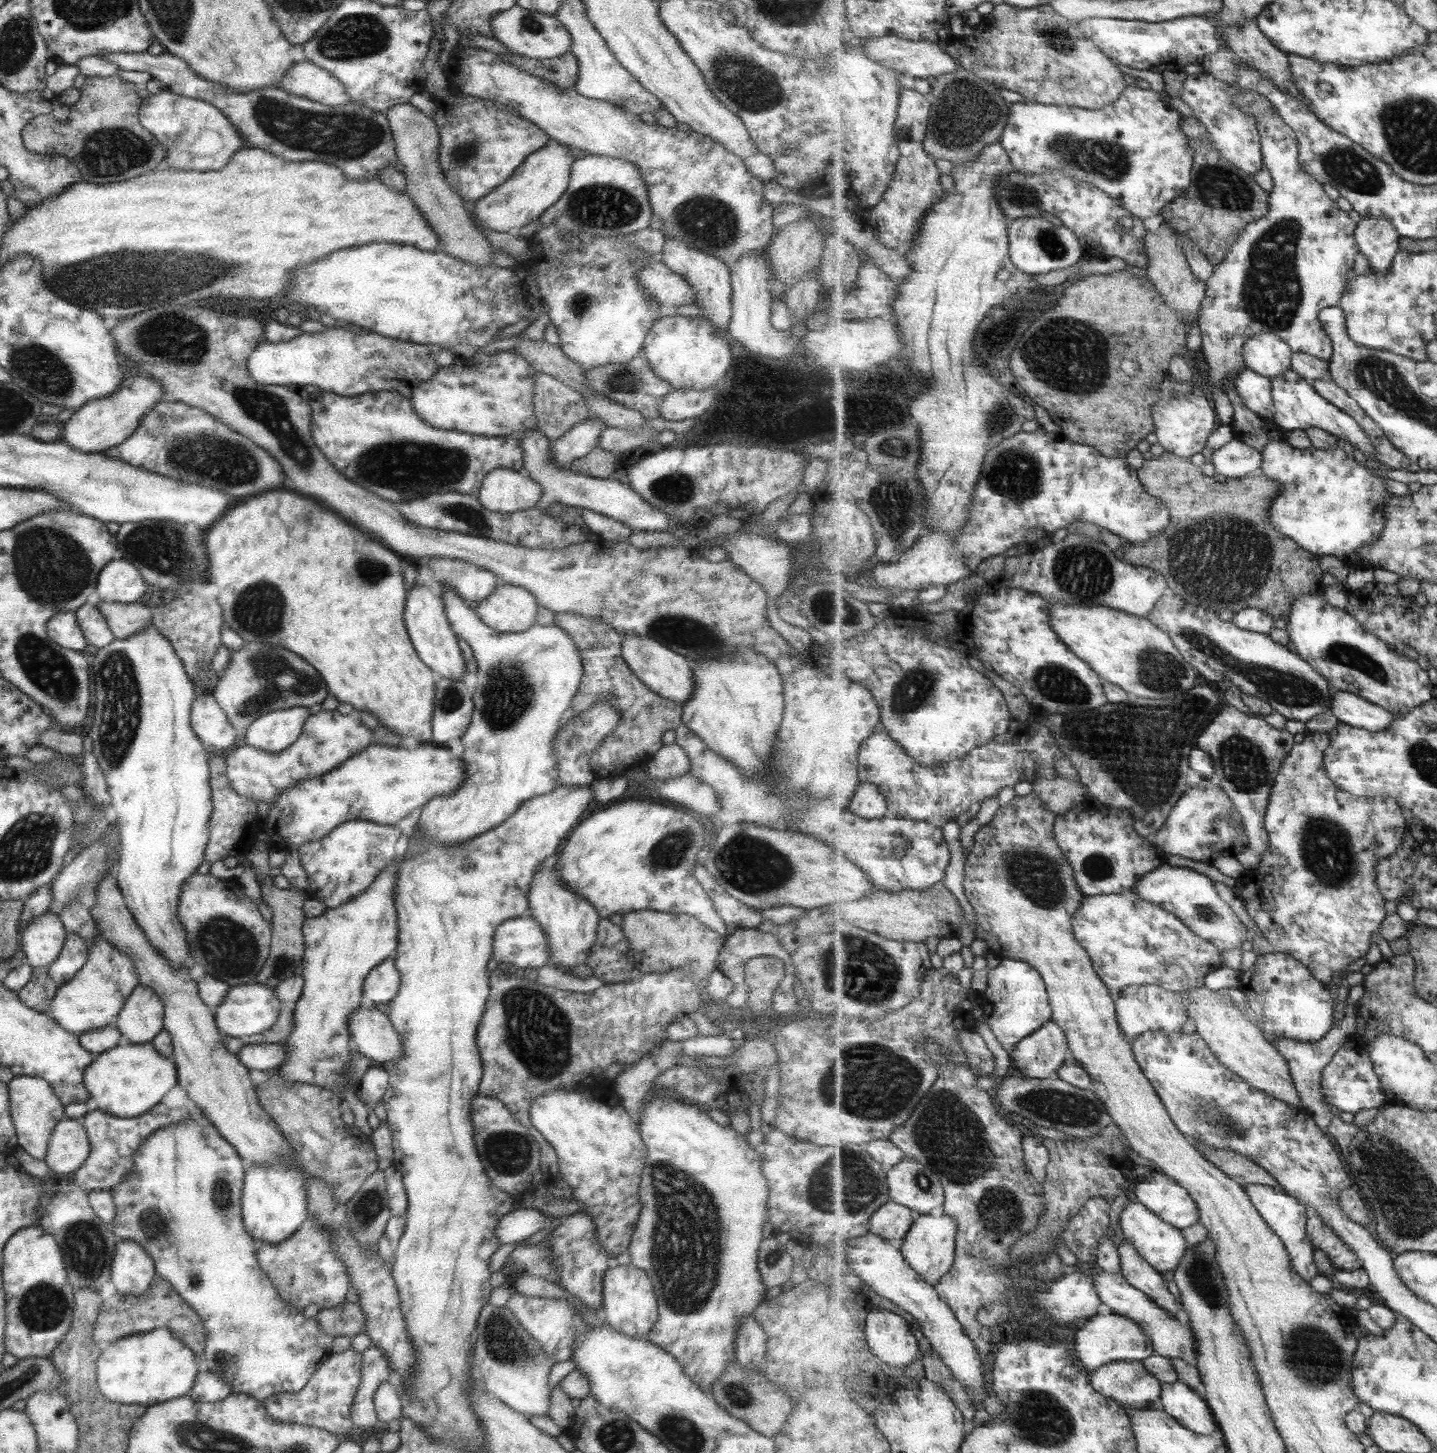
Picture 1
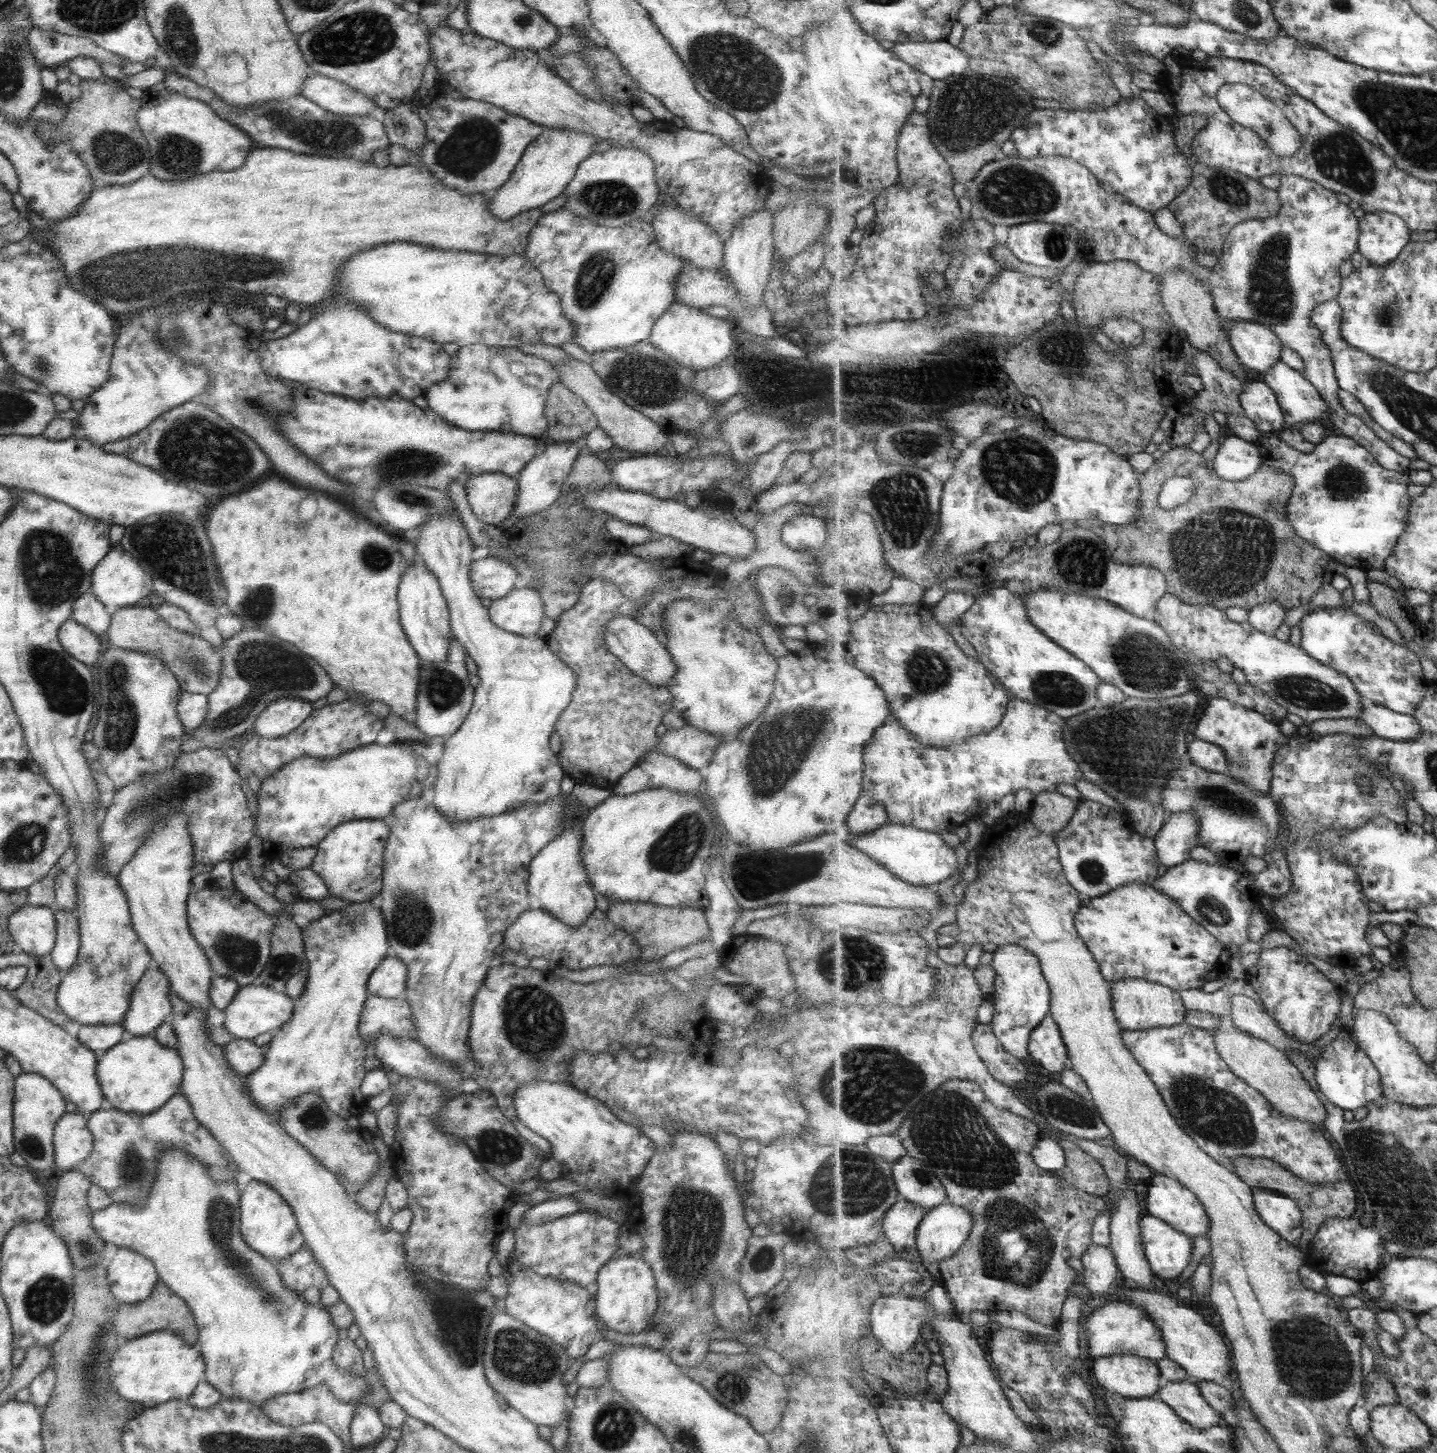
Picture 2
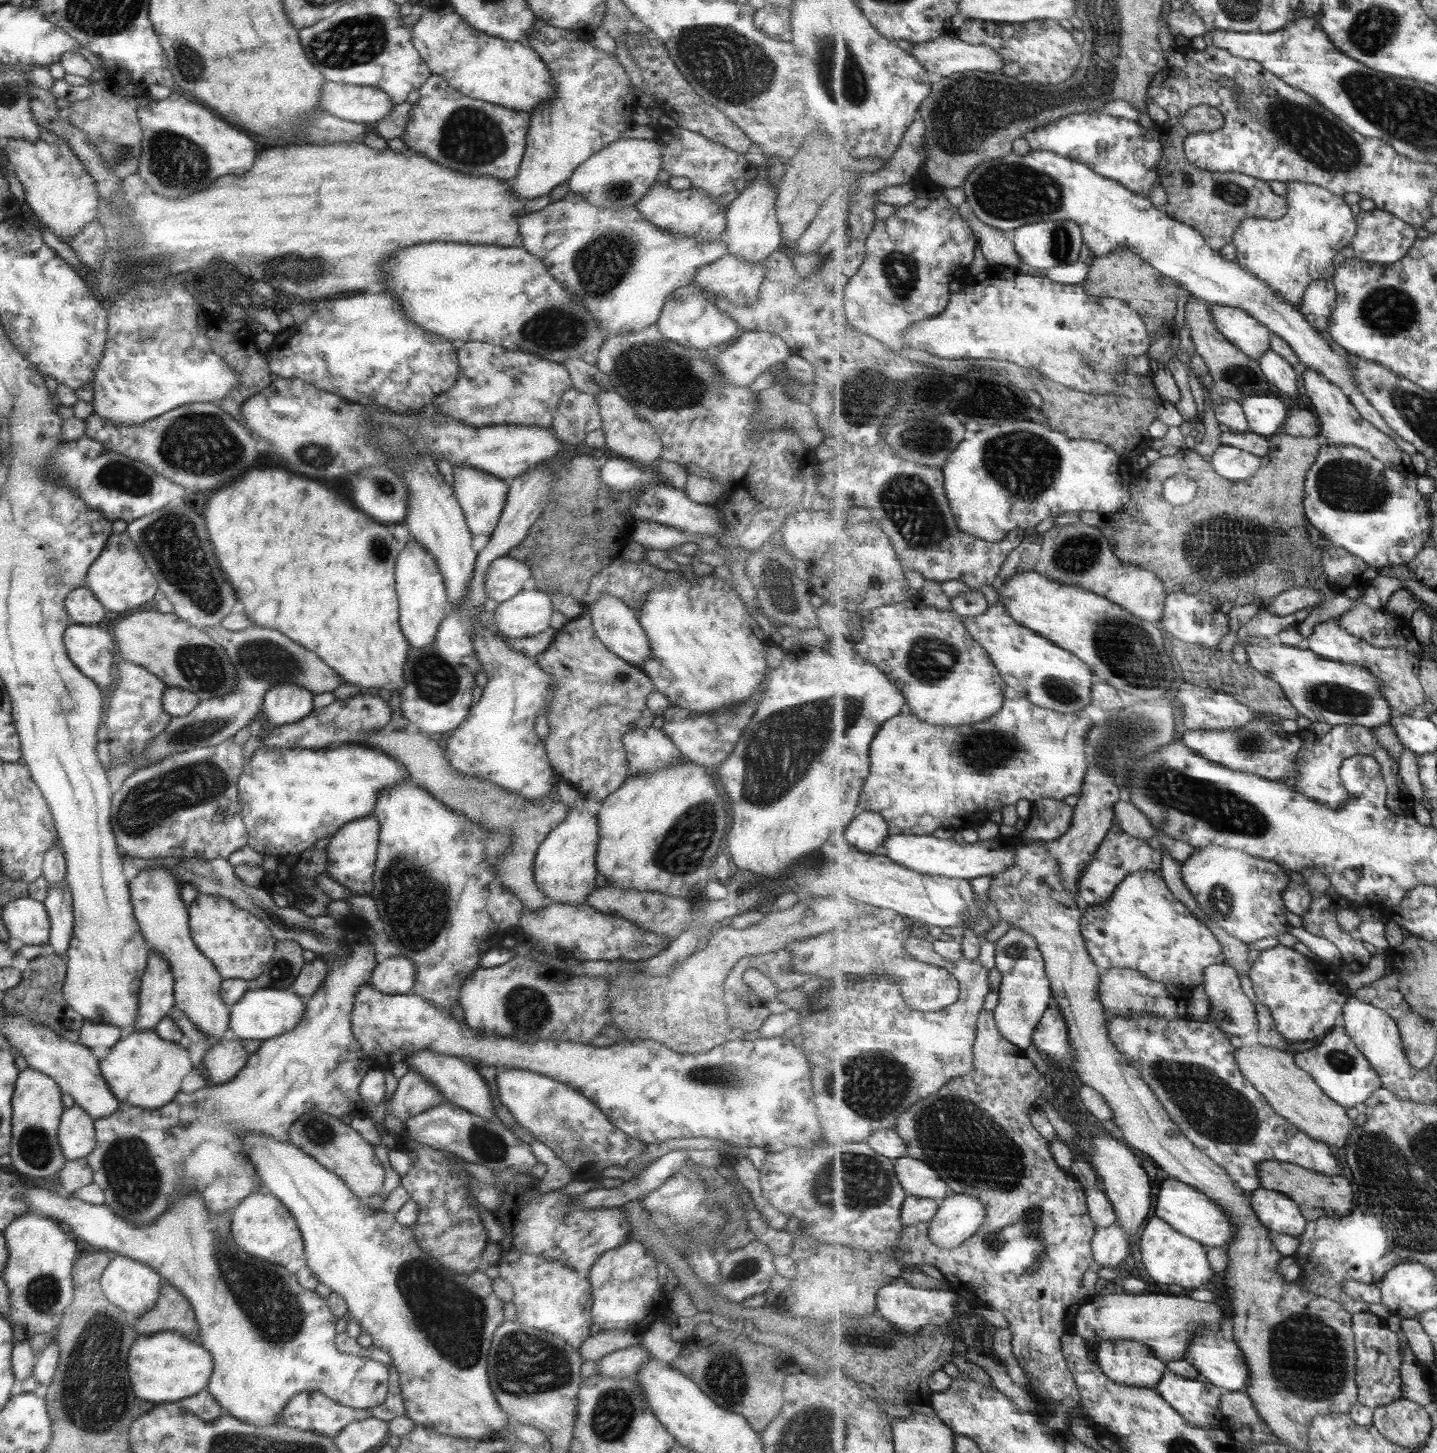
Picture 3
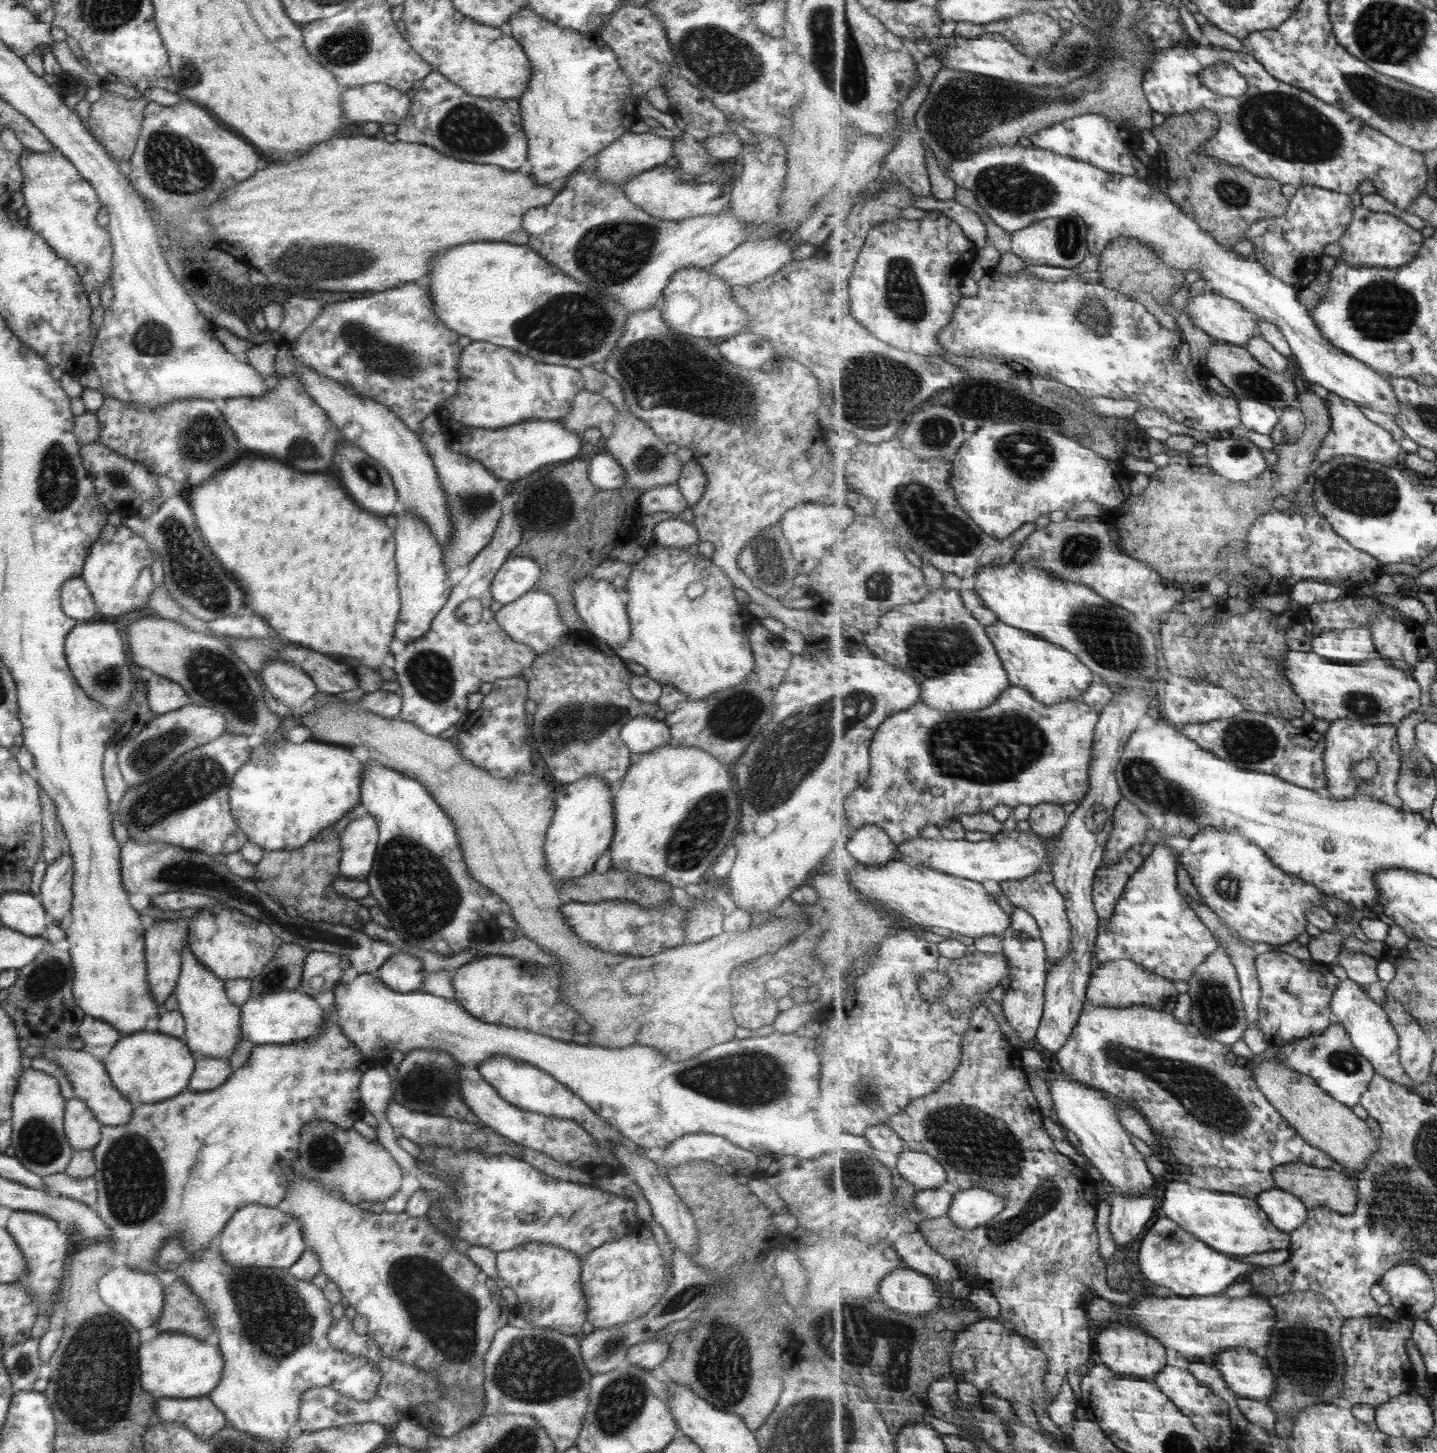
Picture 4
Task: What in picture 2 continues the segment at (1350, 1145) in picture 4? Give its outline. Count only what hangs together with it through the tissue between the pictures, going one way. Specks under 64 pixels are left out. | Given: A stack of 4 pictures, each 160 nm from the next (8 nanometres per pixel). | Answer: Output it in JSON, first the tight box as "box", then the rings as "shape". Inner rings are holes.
{"box":[1213,1018,1329,1126],"shape":[[[1223,1018],[1223,1025],[1213,1033],[1216,1048],[1222,1059],[1239,1078],[1262,1092],[1274,1108],[1299,1120],[1324,1126],[1329,1115],[1327,1112],[1329,1105],[1322,1100],[1314,1088],[1311,1088],[1310,1081],[1286,1052],[1231,1024],[1227,1018]]]}

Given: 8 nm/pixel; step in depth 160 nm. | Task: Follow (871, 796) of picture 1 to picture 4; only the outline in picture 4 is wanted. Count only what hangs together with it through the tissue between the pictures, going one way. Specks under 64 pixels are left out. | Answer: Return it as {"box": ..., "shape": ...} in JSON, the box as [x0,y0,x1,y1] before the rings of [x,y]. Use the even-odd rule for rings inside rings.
{"box":[845,824,901,866],"shape":[[[875,824],[854,830],[845,847],[865,866],[887,866],[895,860],[901,860],[899,846],[885,829]]]}

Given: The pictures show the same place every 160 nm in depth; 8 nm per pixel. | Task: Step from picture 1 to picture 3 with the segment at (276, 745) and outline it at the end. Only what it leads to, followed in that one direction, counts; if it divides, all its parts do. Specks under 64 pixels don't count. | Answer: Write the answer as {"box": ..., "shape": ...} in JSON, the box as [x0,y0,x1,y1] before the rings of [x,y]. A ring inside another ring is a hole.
{"box":[260,684,313,727],"shape":[[[276,684],[265,692],[260,714],[273,727],[292,724],[308,716],[313,695],[297,684]]]}

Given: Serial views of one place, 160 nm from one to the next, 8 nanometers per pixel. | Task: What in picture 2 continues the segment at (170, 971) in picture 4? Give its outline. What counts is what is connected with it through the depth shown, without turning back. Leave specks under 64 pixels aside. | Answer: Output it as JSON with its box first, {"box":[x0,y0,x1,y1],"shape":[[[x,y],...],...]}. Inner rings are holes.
{"box":[119,964,170,1036],"shape":[[[149,964],[133,987],[127,1012],[119,1023],[131,1036],[147,1036],[170,1014],[169,983],[154,964]]]}

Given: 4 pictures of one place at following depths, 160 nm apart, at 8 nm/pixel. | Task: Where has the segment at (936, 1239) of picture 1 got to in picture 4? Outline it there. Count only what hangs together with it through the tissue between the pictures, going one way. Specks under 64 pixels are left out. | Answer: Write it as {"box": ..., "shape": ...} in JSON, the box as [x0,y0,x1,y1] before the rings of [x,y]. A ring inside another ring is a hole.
{"box":[948,1188,1006,1230],"shape":[[[983,1188],[956,1192],[948,1218],[958,1228],[975,1230],[987,1226],[1006,1207],[1006,1200],[998,1193]]]}

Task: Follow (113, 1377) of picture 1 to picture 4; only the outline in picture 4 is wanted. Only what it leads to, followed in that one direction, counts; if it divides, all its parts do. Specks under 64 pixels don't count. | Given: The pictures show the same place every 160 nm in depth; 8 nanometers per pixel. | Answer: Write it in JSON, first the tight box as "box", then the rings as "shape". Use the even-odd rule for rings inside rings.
{"box":[137,1333,223,1399],"shape":[[[182,1333],[161,1334],[152,1340],[141,1340],[137,1348],[137,1366],[139,1366],[139,1383],[145,1392],[153,1392],[161,1398],[169,1399],[192,1399],[207,1396],[215,1384],[221,1380],[223,1372],[222,1356],[218,1346],[207,1346],[205,1342],[196,1340],[194,1337]]]}

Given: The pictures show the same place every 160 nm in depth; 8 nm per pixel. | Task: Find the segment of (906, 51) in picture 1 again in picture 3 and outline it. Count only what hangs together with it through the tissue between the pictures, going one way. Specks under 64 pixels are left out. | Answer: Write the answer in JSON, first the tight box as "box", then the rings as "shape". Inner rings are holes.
{"box":[910,35,1003,76],"shape":[[[949,35],[926,43],[916,43],[910,53],[929,71],[941,76],[955,72],[983,70],[997,72],[1003,68],[1003,57],[990,45],[967,44],[958,36]]]}

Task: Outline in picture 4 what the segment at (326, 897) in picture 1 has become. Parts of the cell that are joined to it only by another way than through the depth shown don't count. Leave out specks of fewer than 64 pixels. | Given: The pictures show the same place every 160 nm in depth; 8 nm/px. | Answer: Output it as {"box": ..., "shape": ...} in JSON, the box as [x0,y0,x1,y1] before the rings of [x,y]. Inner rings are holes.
{"box":[339,815,378,880],"shape":[[[369,815],[352,819],[339,835],[339,876],[366,880],[373,865],[378,830],[375,819]]]}

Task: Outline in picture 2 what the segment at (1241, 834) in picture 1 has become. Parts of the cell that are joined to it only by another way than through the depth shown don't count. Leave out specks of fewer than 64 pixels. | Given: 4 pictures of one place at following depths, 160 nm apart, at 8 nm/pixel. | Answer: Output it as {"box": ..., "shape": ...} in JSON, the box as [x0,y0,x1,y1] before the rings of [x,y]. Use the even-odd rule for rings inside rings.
{"box":[1154,812,1201,869],"shape":[[[1180,812],[1168,816],[1165,826],[1161,828],[1161,832],[1154,839],[1161,865],[1167,869],[1175,868],[1191,859],[1193,848],[1201,846],[1197,822],[1198,816],[1190,812]]]}

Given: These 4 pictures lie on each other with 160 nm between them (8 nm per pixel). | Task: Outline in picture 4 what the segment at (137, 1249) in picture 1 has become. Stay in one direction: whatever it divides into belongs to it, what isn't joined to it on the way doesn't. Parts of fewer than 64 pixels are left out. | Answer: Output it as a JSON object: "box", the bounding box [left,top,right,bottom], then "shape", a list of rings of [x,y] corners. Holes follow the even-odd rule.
{"box":[96,1266,163,1330],"shape":[[[125,1266],[111,1267],[96,1283],[97,1294],[103,1305],[123,1317],[135,1330],[147,1330],[155,1326],[155,1322],[159,1320],[163,1308],[163,1288],[155,1274]]]}

